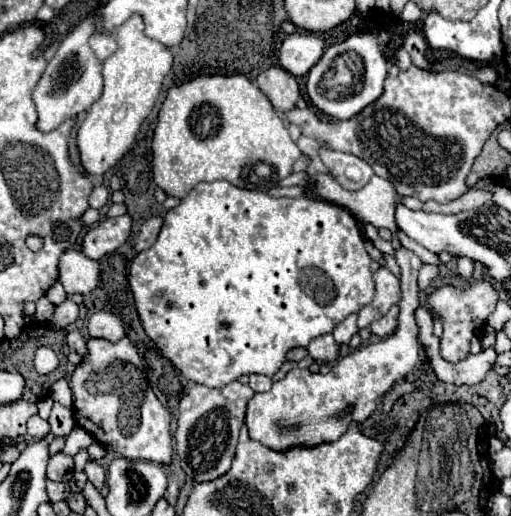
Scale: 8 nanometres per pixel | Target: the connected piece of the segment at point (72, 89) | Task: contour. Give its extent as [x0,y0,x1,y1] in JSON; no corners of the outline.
[34,16,102,132]

